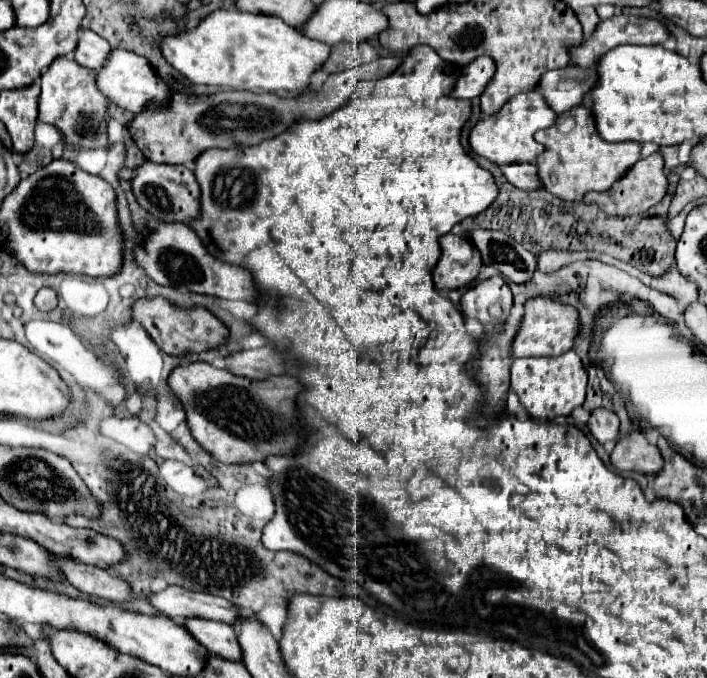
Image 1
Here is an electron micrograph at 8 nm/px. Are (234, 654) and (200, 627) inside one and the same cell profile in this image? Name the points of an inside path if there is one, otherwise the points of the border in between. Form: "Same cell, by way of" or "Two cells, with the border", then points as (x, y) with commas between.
Same cell, by way of (219, 638)

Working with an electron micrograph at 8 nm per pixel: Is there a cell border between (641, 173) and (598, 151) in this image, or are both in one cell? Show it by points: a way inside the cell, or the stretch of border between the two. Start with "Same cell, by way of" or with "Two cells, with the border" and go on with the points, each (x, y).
Two cells, with the border (583, 201), (583, 197), (588, 192), (605, 192), (611, 189), (641, 158)

